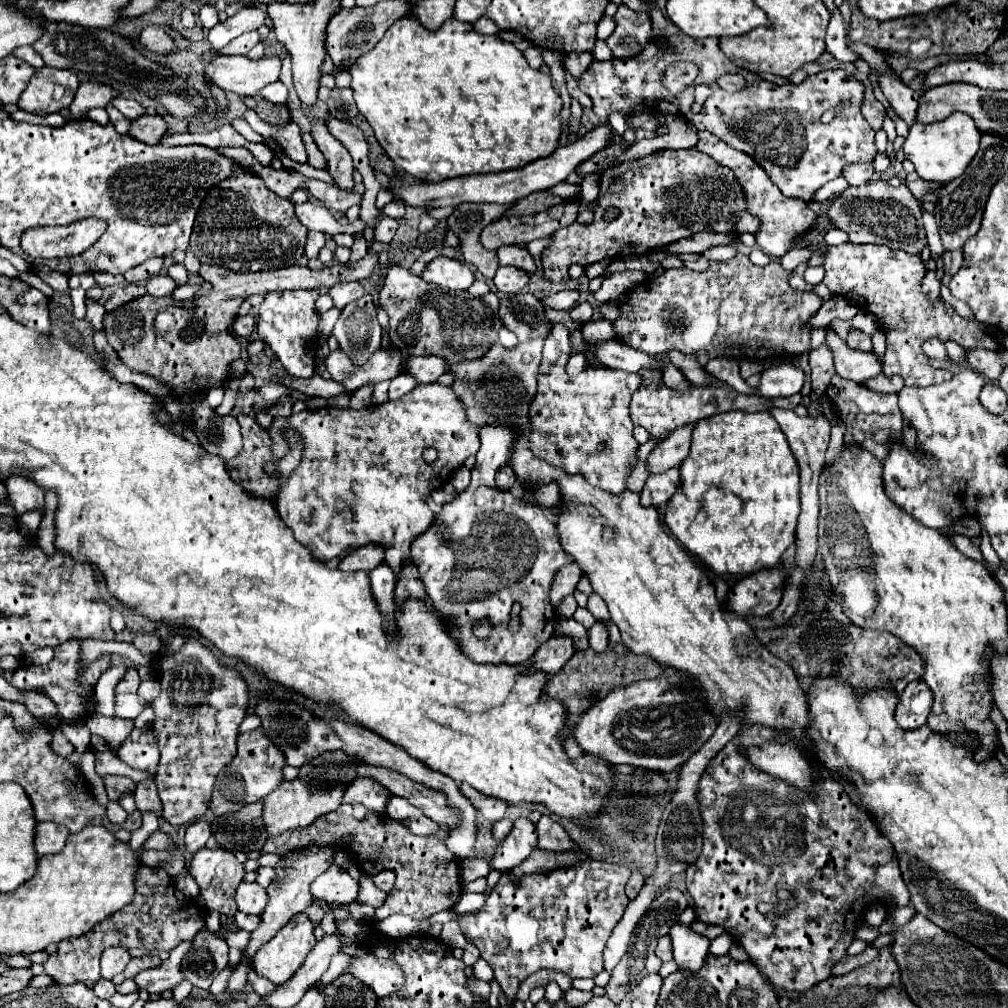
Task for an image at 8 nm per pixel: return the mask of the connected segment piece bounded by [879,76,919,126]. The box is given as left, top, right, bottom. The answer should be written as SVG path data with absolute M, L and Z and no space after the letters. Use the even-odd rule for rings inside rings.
M879 76L879 88L883 90L885 98L889 100L895 114L911 126L917 116L917 104L919 104L919 92L907 88L903 82L899 82L895 76Z

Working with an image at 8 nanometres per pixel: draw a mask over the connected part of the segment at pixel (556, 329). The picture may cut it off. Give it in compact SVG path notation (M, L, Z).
M557 322L551 330L551 336L544 341L541 368L539 368L539 390L535 400L531 402L531 452L549 462L551 466L559 466L565 472L585 474L587 482L599 486L607 492L619 494L625 490L625 478L631 472L631 464L635 462L637 440L633 438L633 422L629 418L629 402L631 394L641 386L639 374L629 374L623 370L611 368L587 368L577 378L569 378L566 364L571 356L569 346L569 330L565 324Z

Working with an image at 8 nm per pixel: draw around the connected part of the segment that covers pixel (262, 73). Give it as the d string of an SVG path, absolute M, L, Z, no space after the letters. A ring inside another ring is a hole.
M217 56L201 72L205 88L219 86L225 92L239 96L255 96L263 86L279 80L281 60L277 56L265 56L261 60L249 60L247 56Z

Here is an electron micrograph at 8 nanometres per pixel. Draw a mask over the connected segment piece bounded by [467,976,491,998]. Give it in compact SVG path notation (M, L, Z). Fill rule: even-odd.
M471 976L469 980L469 988L473 990L473 994L479 994L479 996L483 996L483 998L487 998L489 996L489 982L483 982L483 980L479 980L479 978L475 978L475 976Z

